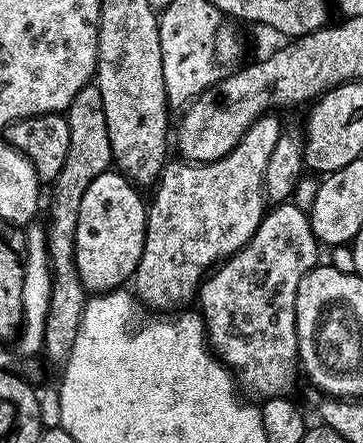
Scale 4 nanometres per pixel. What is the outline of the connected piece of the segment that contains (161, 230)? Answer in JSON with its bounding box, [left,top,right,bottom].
[133,114,281,309]

